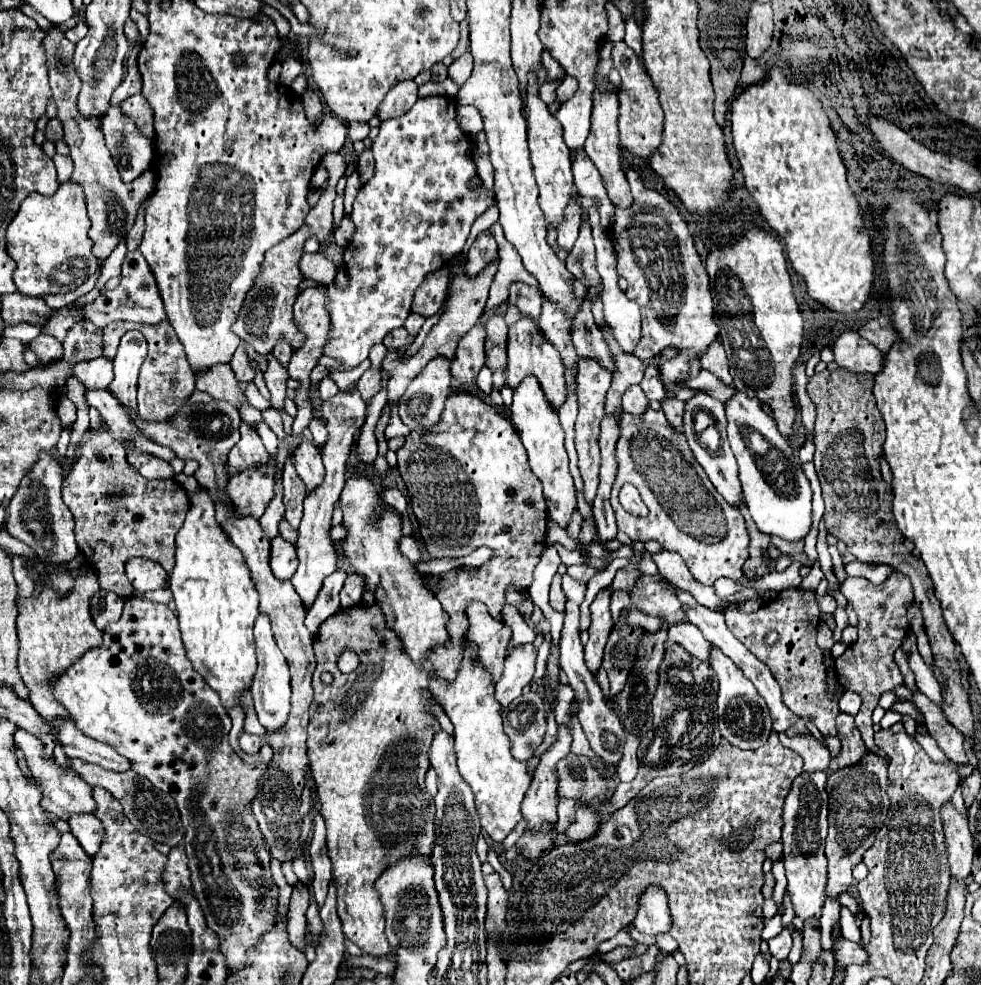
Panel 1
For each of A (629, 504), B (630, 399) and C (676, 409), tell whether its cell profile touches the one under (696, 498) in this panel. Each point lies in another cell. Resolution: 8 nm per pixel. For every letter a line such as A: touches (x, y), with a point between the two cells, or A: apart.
A: touches (640, 497)
B: touches (634, 416)
C: touches (669, 422)

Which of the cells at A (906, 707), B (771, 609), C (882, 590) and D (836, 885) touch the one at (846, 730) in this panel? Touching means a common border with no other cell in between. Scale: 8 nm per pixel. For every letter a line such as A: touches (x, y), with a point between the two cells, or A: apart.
A: apart
B: touches (836, 723)
C: touches (860, 735)
D: touches (850, 766)

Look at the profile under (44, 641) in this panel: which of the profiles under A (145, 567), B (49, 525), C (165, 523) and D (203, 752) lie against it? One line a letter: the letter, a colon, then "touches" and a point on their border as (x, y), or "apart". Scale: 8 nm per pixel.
A: apart
B: touches (54, 587)
C: touches (96, 577)
D: touches (65, 671)

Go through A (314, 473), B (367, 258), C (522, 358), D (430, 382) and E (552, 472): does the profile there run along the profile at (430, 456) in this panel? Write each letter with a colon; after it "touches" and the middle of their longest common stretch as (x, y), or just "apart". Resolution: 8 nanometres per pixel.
A: apart
B: apart
C: apart
D: touches (439, 419)
E: touches (530, 466)

